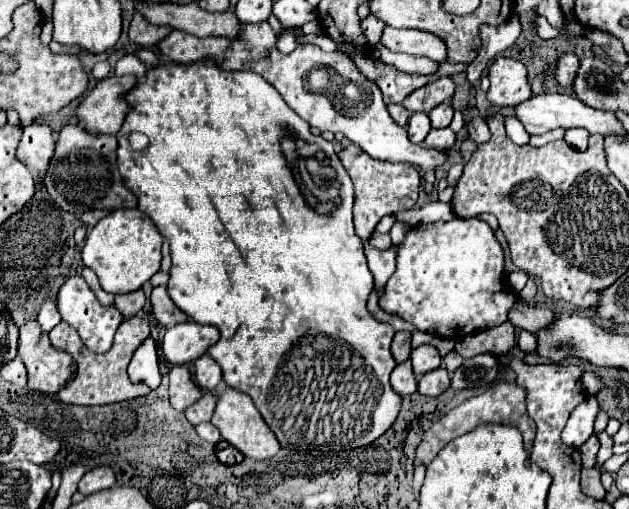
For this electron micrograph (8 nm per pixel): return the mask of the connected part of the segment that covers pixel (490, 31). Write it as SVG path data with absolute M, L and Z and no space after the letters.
M518 16L510 18L510 22L506 22L502 26L486 26L486 28L482 26L482 34L480 34L482 50L478 52L476 60L468 66L468 72L466 72L468 80L476 82L476 78L482 76L482 70L488 66L488 62L496 54L500 54L506 48L510 48L518 40L520 32L522 32L522 26L520 26L520 18Z

